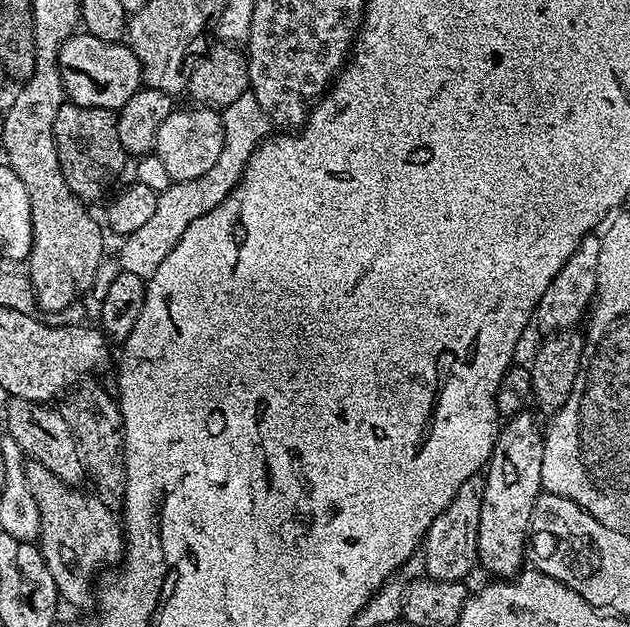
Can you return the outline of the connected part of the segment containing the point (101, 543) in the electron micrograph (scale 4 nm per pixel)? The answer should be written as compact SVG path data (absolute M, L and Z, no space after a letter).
M27 459L24 467L28 490L32 490L32 498L36 498L36 506L40 506L40 534L37 543L40 545L44 562L48 566L48 574L52 574L52 582L56 582L59 597L65 603L67 600L74 608L86 608L89 604L91 607L96 600L94 575L105 564L117 565L124 555L124 528L119 524L119 517L113 507L110 509L106 505L109 503L101 495L93 491L81 492L83 490L81 487L66 484L60 478L56 478L52 470L40 466L40 462Z

